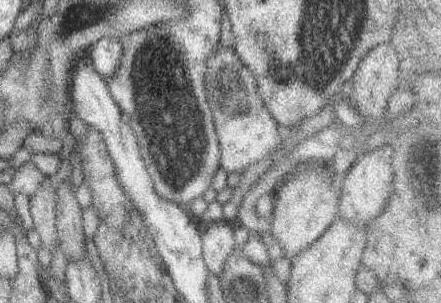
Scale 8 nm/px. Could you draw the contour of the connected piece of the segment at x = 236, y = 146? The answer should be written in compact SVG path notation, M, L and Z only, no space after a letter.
M218 46L207 59L204 91L212 111L214 131L219 147L219 167L228 173L245 173L250 166L266 157L281 139L280 127L268 115L263 100L257 94L252 72L238 61L231 46Z

